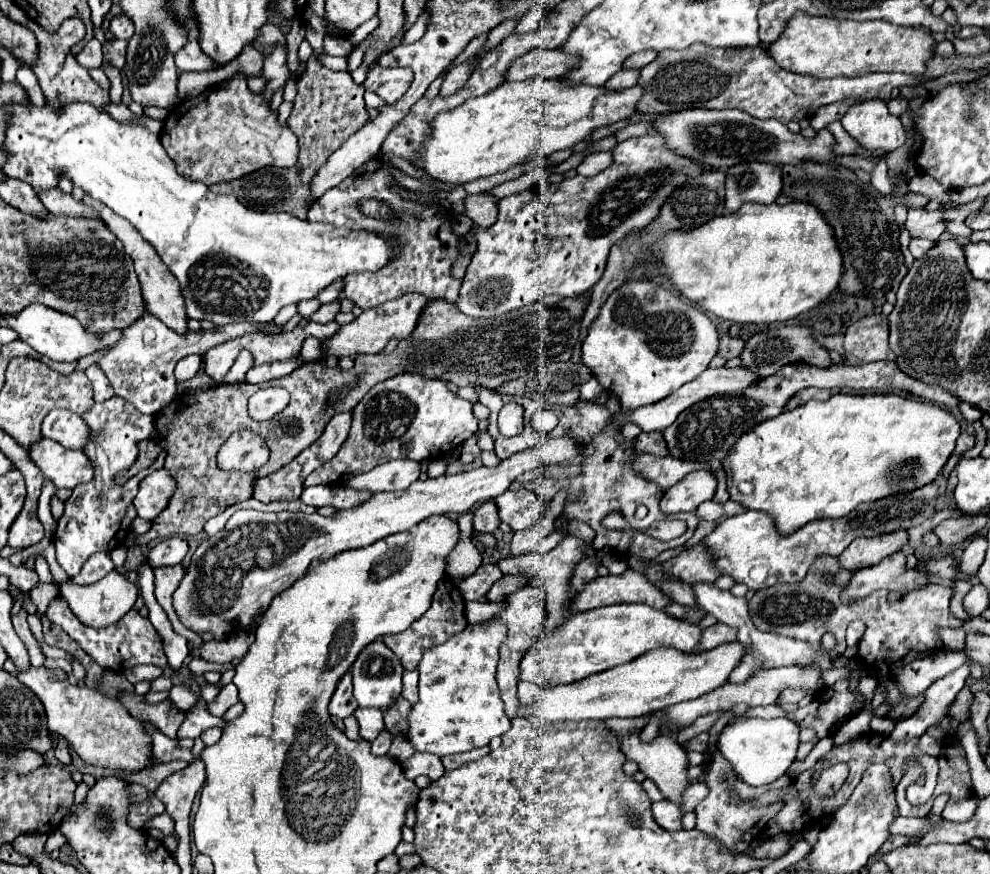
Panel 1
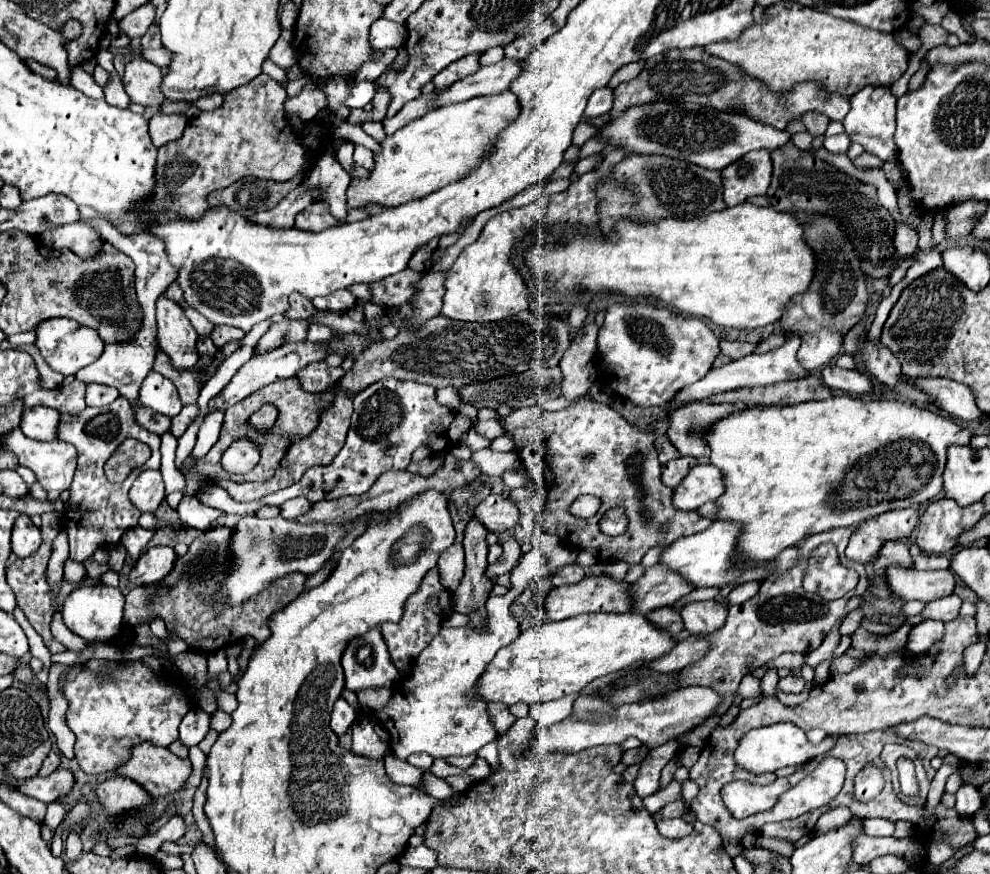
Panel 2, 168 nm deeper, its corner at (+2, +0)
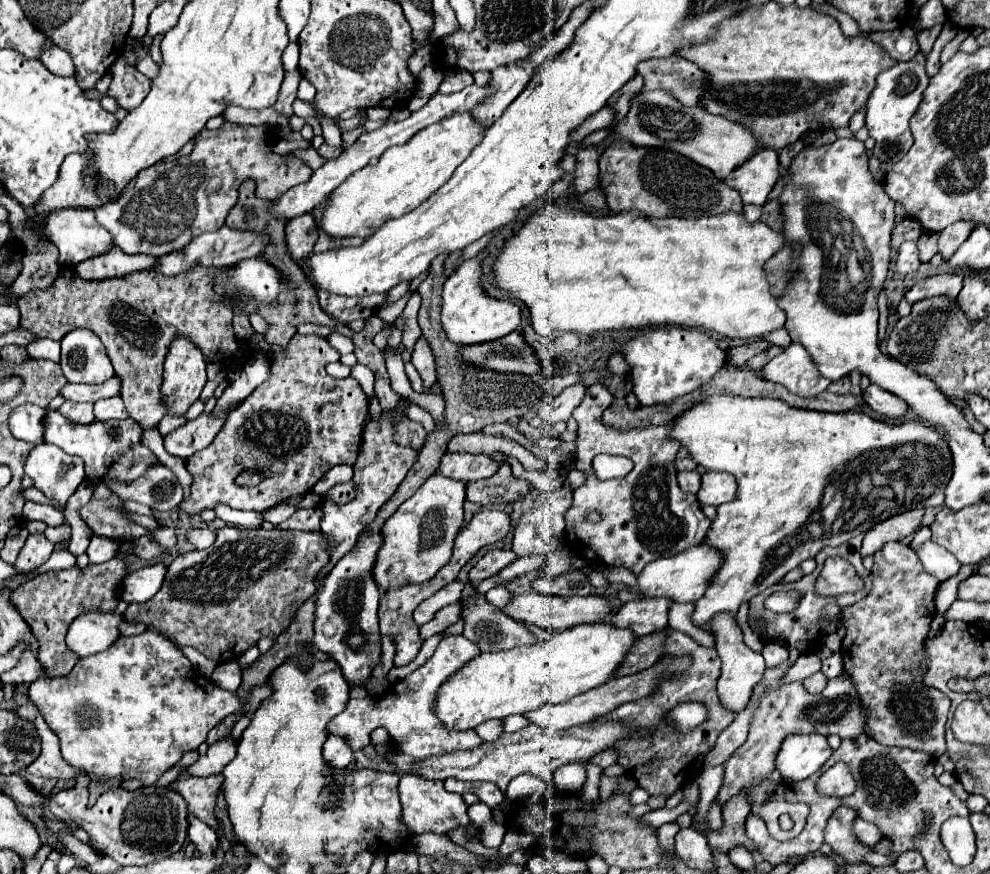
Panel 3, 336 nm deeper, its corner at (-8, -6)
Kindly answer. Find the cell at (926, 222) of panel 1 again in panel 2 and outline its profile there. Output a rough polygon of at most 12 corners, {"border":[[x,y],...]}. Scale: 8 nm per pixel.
{"border":[[897,224],[893,244],[897,258],[917,250],[917,232]]}

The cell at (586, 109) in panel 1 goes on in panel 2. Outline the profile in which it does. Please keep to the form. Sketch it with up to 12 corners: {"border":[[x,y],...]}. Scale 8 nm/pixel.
{"border":[[509,90],[387,136],[347,210],[401,206],[469,174],[517,116]]}

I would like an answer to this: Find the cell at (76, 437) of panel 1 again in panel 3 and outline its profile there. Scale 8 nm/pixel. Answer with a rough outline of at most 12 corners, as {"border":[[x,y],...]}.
{"border":[[17,406],[9,428],[19,440],[43,444],[45,408]]}

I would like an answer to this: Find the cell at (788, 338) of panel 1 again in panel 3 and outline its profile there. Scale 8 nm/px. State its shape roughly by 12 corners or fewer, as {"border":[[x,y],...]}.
{"border":[[869,384],[863,400],[885,418],[907,410],[899,396]]}

